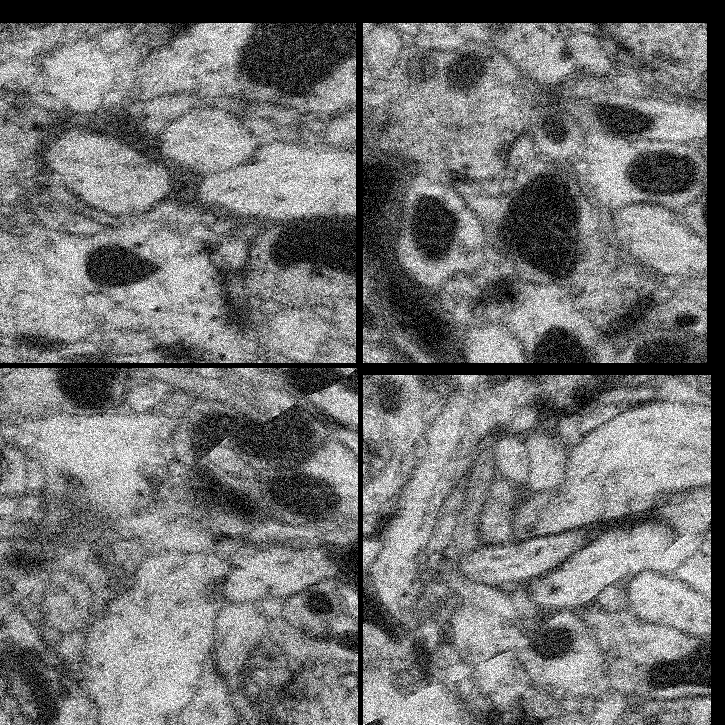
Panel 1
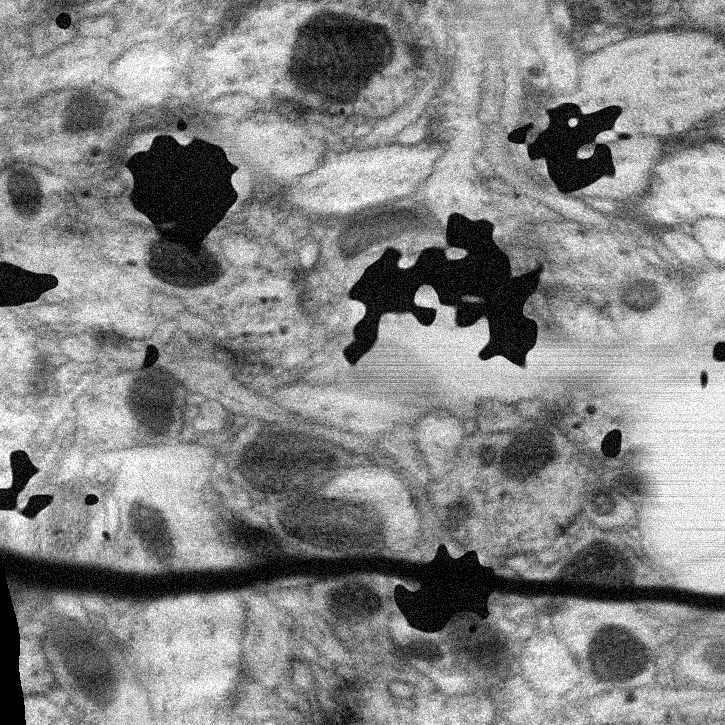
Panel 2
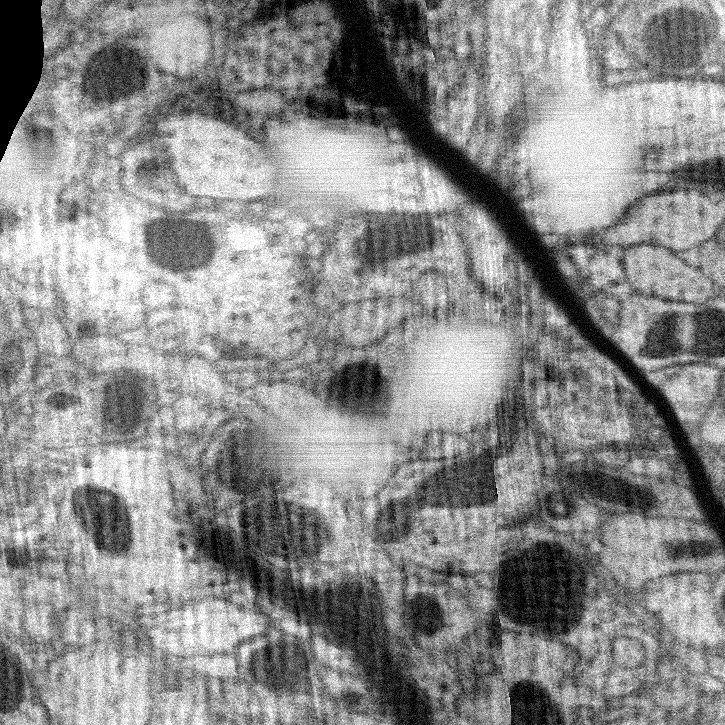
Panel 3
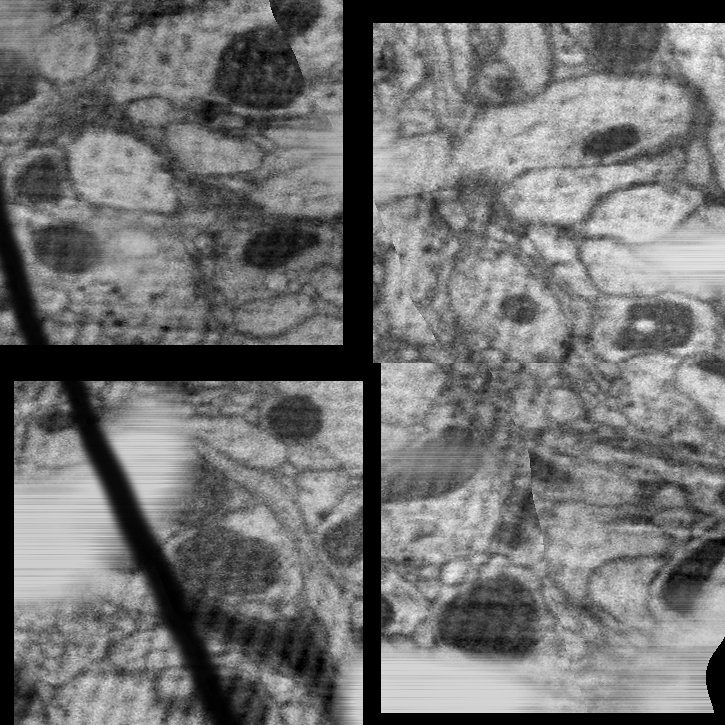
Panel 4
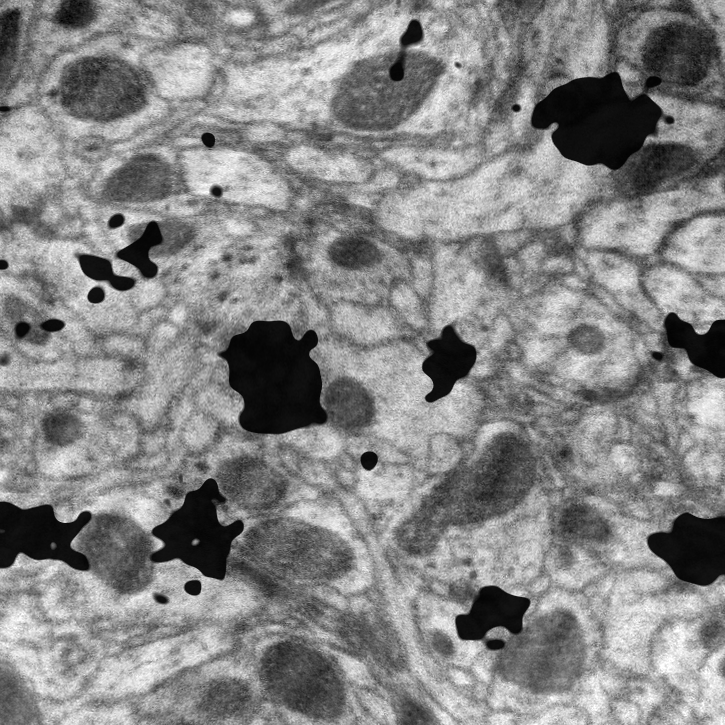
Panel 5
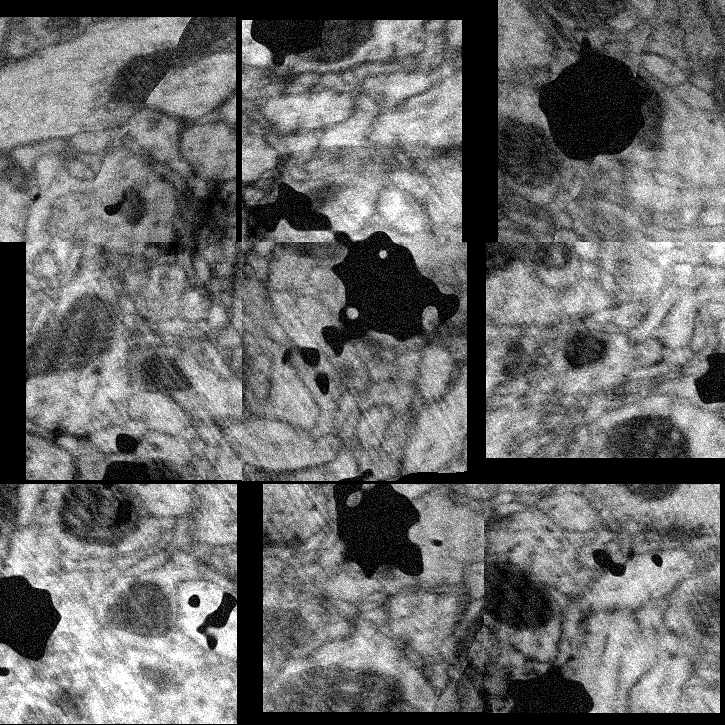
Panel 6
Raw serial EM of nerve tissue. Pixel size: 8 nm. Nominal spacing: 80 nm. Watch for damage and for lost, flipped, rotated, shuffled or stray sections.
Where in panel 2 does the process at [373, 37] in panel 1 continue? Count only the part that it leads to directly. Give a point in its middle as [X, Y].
[439, 438]

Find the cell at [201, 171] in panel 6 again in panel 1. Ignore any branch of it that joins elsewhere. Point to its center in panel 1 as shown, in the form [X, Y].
[659, 600]

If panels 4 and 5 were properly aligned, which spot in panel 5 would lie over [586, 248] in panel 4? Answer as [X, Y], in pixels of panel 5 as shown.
[651, 276]

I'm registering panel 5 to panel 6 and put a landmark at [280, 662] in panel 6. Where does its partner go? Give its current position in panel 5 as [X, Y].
[243, 511]

